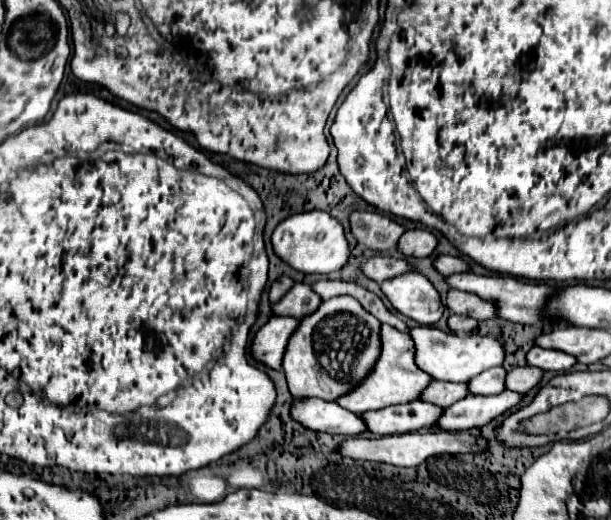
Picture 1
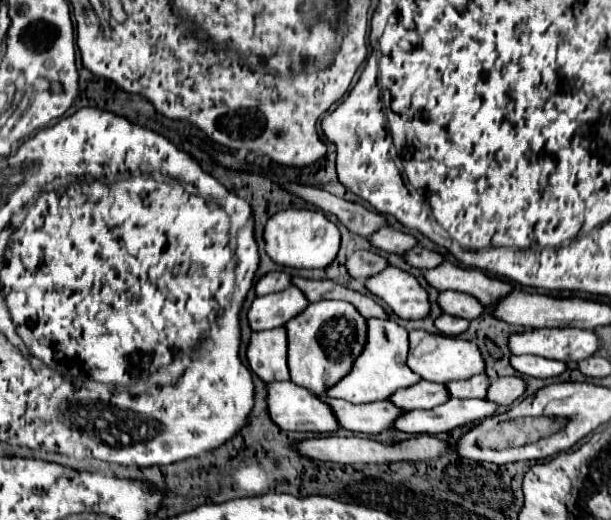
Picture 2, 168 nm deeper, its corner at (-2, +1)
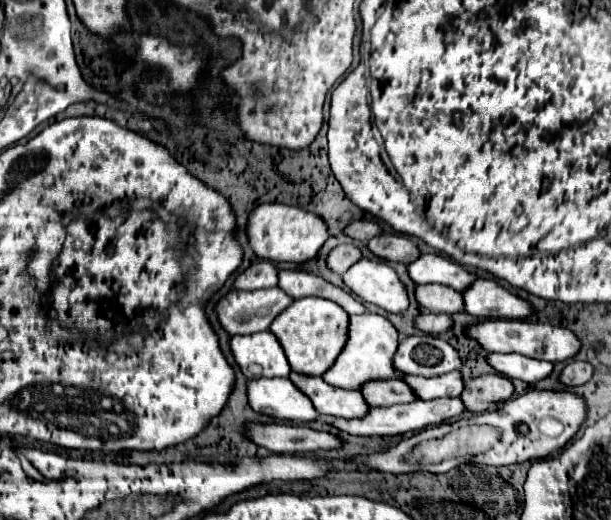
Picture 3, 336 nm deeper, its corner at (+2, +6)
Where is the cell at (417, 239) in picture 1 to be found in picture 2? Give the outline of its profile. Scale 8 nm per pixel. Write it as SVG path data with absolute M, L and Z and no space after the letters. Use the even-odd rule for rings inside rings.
M381 227L379 231L375 231L371 237L369 237L369 243L377 249L383 249L383 251L391 251L391 253L403 253L411 247L417 245L415 237L407 235L407 233L401 233L401 231L395 231L391 227Z

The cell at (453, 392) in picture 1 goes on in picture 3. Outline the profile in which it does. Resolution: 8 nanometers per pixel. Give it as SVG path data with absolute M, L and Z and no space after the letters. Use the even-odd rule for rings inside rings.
M375 380L375 382L367 382L363 384L363 398L375 400L375 404L371 404L373 408L385 408L385 406L393 406L393 404L405 404L405 402L415 402L415 392L411 390L411 386L407 386L405 380Z

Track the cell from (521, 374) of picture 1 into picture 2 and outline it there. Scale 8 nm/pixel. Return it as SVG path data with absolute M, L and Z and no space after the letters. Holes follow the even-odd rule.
M499 377L489 385L485 399L497 403L499 407L509 407L523 393L525 393L525 383L521 377Z

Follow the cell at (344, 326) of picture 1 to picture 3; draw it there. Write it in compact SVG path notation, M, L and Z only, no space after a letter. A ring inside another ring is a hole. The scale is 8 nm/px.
M299 298L287 310L283 310L279 318L275 318L269 330L281 342L293 372L307 376L323 376L347 344L349 314L341 306L325 298Z

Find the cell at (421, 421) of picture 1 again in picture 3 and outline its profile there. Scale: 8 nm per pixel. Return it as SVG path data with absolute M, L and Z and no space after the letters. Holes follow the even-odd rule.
M291 372L291 382L309 396L319 416L335 416L335 418L365 418L371 406L365 402L363 394L357 390L343 390L323 382L323 378L311 378L305 374Z

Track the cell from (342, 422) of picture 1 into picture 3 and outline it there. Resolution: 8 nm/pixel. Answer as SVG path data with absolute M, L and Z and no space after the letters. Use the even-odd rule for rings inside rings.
M289 378L249 380L247 388L249 404L259 414L289 422L313 422L319 418L311 400Z

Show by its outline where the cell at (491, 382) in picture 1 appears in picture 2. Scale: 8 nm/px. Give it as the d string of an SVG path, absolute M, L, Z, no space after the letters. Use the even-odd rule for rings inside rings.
M473 375L469 379L445 383L449 395L457 399L483 399L487 395L487 387L489 387L489 379L483 379L483 375Z

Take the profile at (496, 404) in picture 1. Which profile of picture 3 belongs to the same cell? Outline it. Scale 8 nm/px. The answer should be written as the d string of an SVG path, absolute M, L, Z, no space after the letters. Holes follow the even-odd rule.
M437 398L431 402L411 402L411 404L397 404L389 408L371 408L371 412L361 420L343 420L343 418L327 418L329 424L337 426L343 432L357 434L357 436L393 436L393 434L405 434L405 432L419 432L429 426L437 426L449 418L461 416L465 412L465 406L461 398Z

